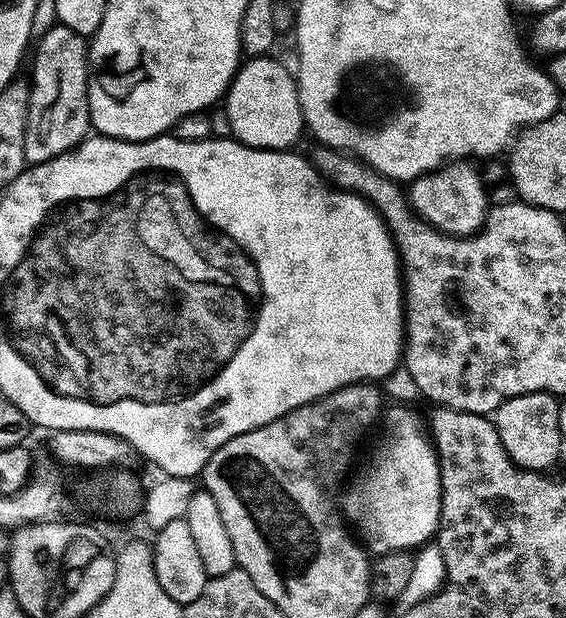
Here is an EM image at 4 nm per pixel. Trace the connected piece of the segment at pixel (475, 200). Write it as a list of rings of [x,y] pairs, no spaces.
[[[449,161],[408,184],[407,194],[413,210],[432,227],[448,235],[473,235],[481,230],[491,206],[481,175],[469,161]]]

